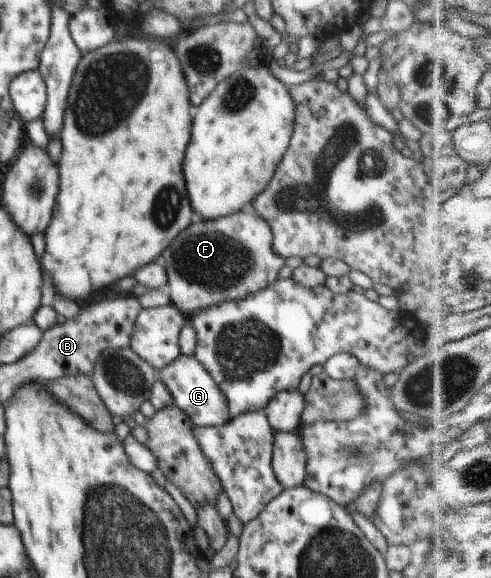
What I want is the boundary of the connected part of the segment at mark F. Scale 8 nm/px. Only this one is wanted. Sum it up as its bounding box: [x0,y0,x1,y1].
[160,206,285,316]

